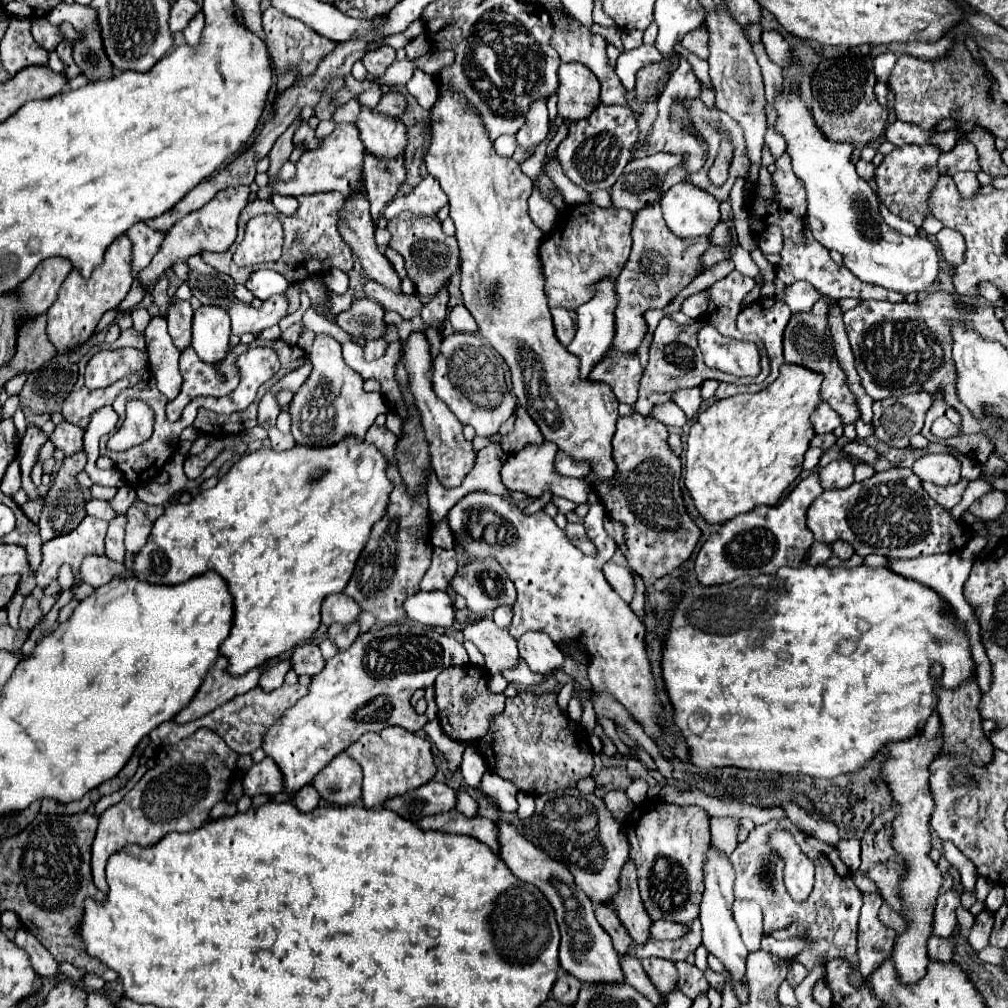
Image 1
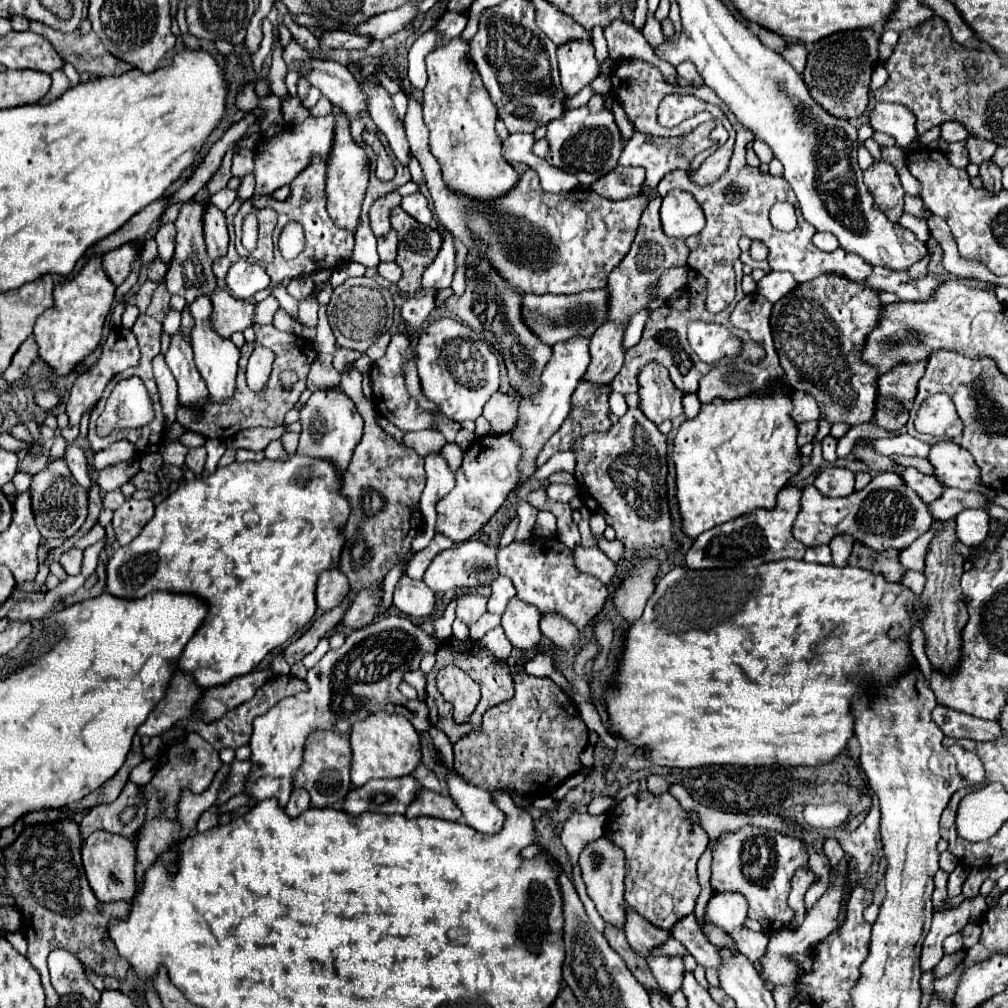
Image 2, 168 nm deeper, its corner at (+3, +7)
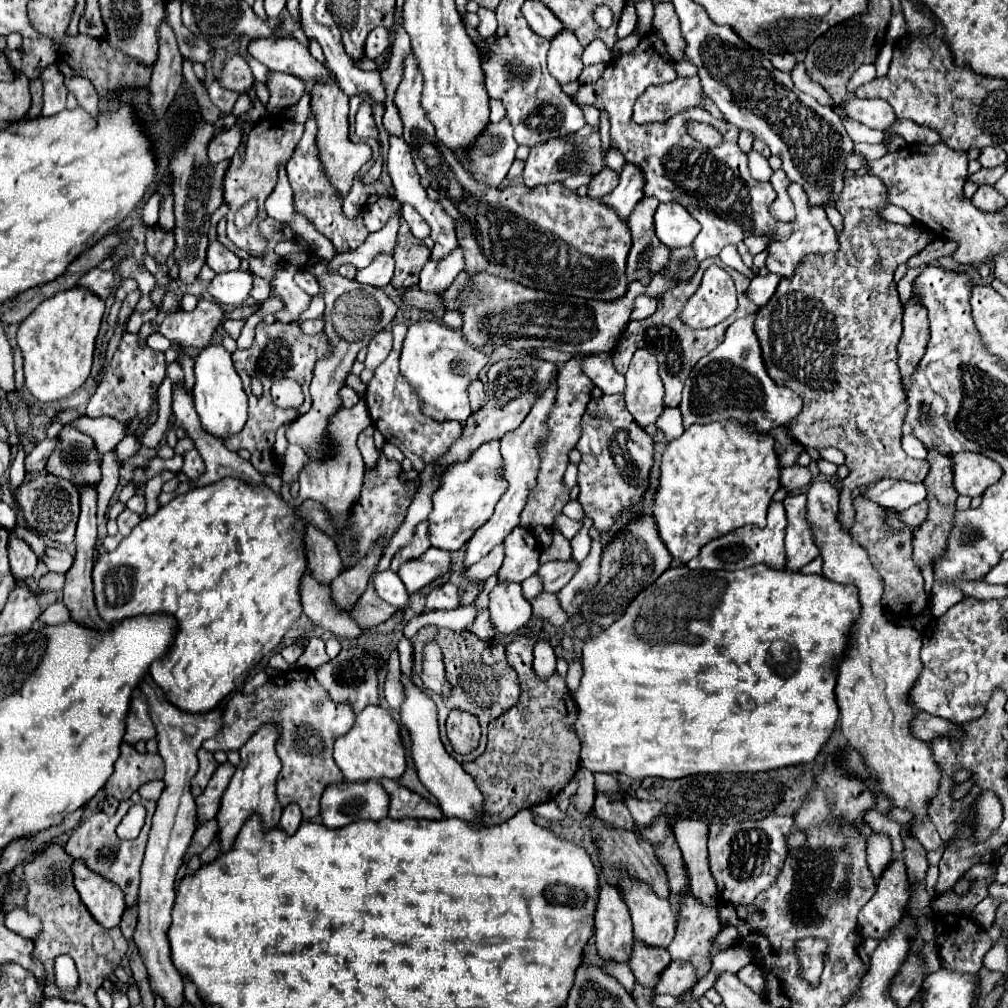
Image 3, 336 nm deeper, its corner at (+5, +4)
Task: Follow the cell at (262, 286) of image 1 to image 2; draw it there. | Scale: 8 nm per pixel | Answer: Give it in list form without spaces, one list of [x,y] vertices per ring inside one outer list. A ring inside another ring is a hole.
[[[246,260],[234,262],[226,274],[226,286],[238,300],[248,300],[256,292],[270,284],[266,270],[260,264],[248,264]]]

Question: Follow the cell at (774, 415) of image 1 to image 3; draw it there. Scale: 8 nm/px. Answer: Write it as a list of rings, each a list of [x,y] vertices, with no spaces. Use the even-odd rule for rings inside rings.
[[[724,419],[722,427],[690,425],[662,453],[660,489],[654,499],[658,533],[670,555],[688,563],[702,545],[720,535],[748,523],[764,527],[768,505],[780,487],[780,469],[774,437],[756,431],[752,423]]]

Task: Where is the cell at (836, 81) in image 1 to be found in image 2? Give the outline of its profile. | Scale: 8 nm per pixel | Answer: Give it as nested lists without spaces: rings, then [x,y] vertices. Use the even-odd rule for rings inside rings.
[[[872,28],[844,30],[818,40],[808,54],[804,82],[812,98],[830,114],[844,118],[860,118],[868,106],[868,84],[878,64],[878,42],[880,32]]]

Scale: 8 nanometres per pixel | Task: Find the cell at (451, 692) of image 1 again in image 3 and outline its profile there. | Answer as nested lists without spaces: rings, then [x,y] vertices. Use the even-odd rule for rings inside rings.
[[[434,625],[422,627],[414,637],[412,637],[412,647],[414,647],[414,669],[412,669],[412,681],[418,689],[422,689],[424,693],[428,693],[428,697],[436,703],[438,707],[438,725],[440,725],[440,737],[446,745],[446,751],[456,757],[458,753],[452,749],[448,737],[446,737],[446,729],[444,729],[444,721],[446,715],[452,709],[464,709],[470,711],[478,717],[480,727],[482,727],[482,739],[478,745],[478,751],[482,753],[486,749],[486,729],[488,723],[492,719],[496,719],[500,713],[504,713],[506,709],[510,709],[512,705],[518,703],[518,693],[520,693],[520,685],[518,685],[518,675],[516,671],[512,671],[512,667],[506,663],[506,655],[504,655],[504,643],[500,643],[498,639],[490,639],[490,641],[482,641],[478,639],[474,633],[470,631],[450,631],[450,629],[440,629]],[[426,643],[436,643],[442,649],[444,655],[444,665],[446,665],[446,677],[452,683],[452,695],[448,699],[430,693],[430,689],[424,687],[422,683],[421,673],[423,664],[423,649]]]

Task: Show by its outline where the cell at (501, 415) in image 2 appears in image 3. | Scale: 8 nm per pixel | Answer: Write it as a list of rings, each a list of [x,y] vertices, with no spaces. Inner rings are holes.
[[[480,381],[472,383],[470,385],[470,405],[472,405],[472,411],[480,411],[480,407],[484,407],[486,403],[486,393],[484,393],[484,385]]]

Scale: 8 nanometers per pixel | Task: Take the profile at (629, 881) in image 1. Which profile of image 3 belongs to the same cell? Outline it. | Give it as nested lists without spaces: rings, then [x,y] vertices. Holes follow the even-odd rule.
[[[634,939],[634,949],[630,957],[630,967],[638,983],[644,987],[654,987],[658,973],[670,963],[670,953],[660,947],[650,947],[638,939]]]

